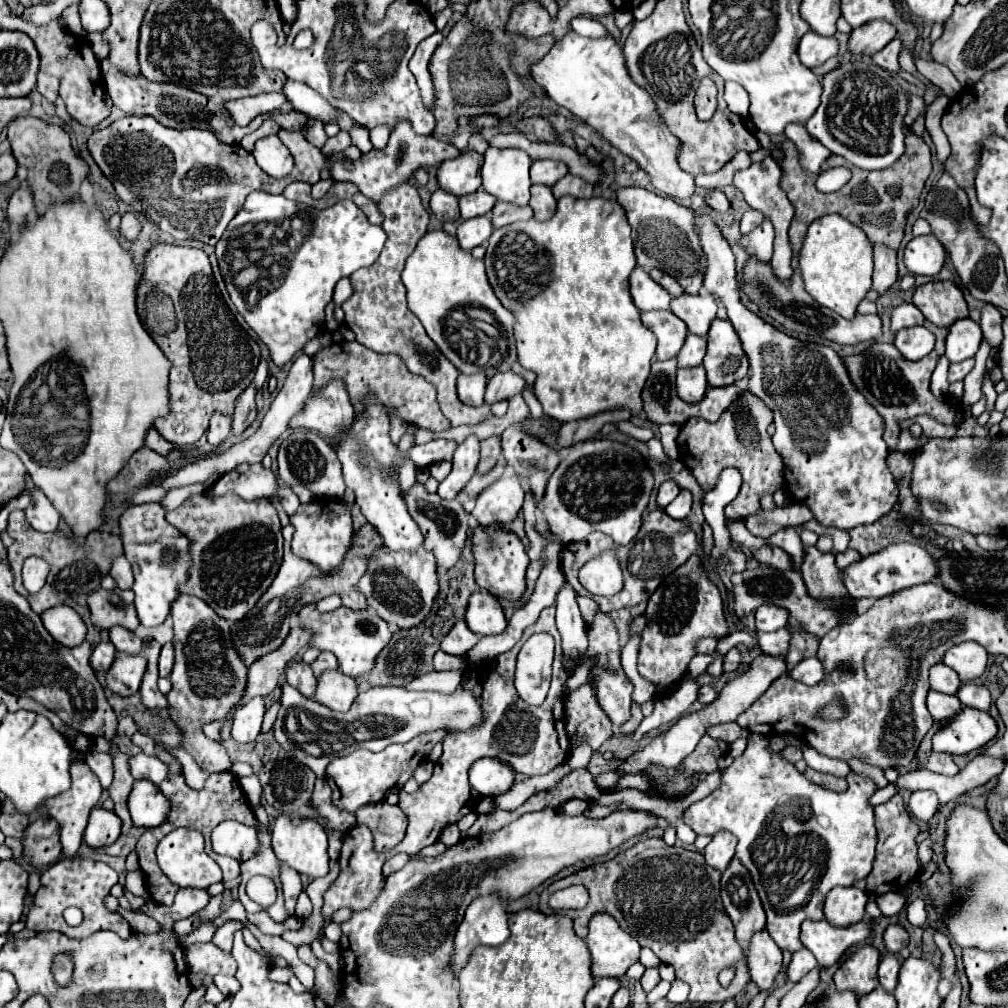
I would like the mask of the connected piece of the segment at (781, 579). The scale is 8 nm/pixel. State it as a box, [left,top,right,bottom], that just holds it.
[731,565,841,635]

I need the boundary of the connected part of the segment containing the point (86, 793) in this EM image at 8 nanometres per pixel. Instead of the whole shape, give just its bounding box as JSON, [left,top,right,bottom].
[43,761,103,857]

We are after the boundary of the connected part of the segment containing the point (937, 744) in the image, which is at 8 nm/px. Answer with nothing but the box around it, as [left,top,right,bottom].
[933,707,997,755]

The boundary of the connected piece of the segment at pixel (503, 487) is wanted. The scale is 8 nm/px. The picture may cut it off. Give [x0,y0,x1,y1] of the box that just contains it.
[471,473,525,527]

